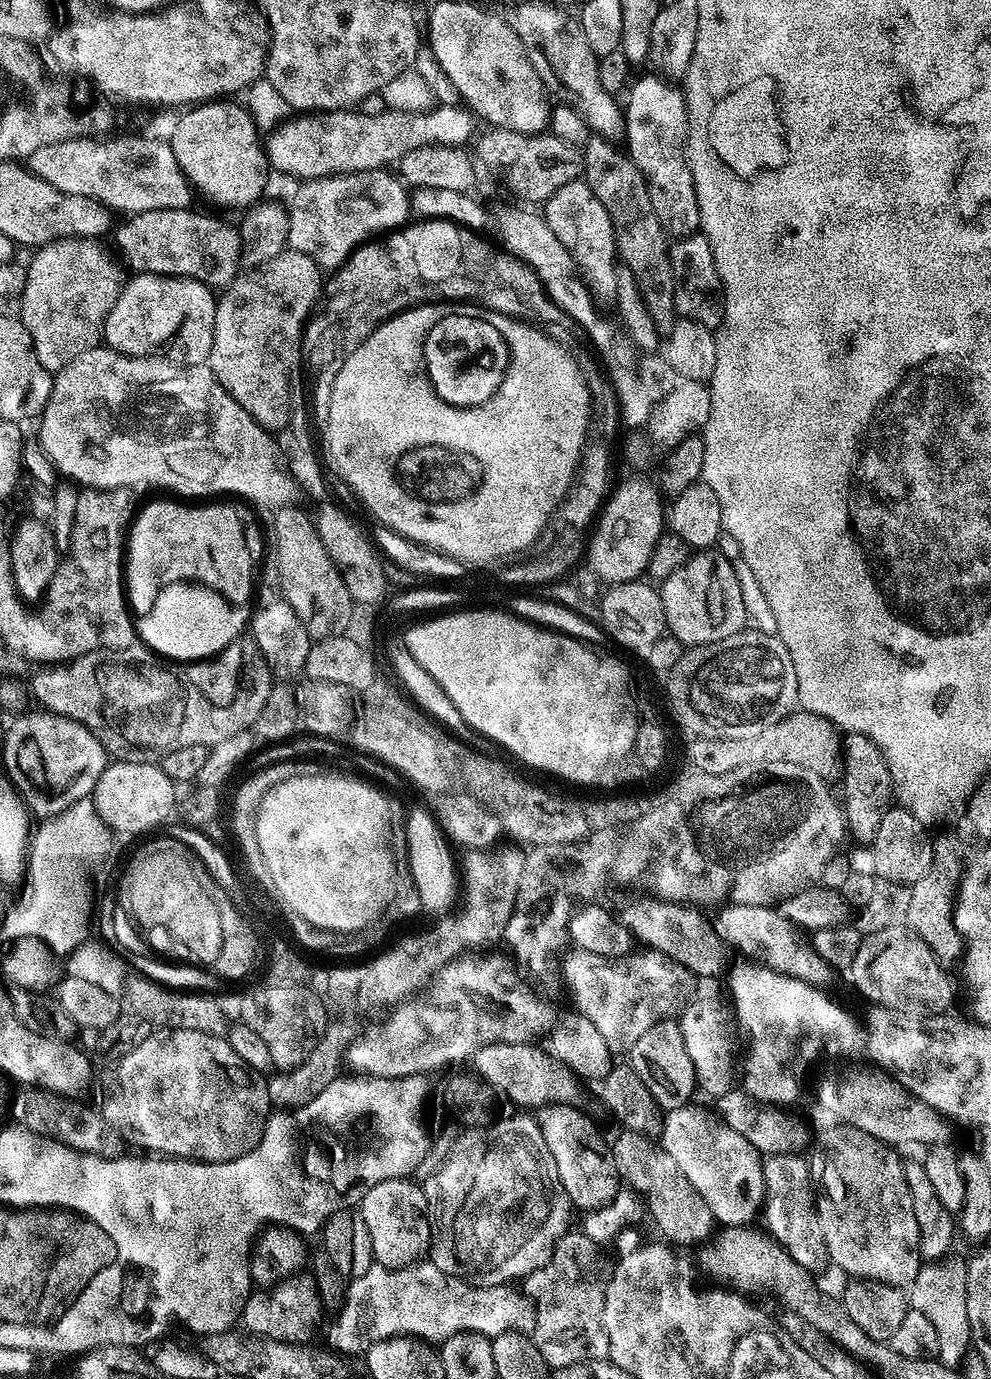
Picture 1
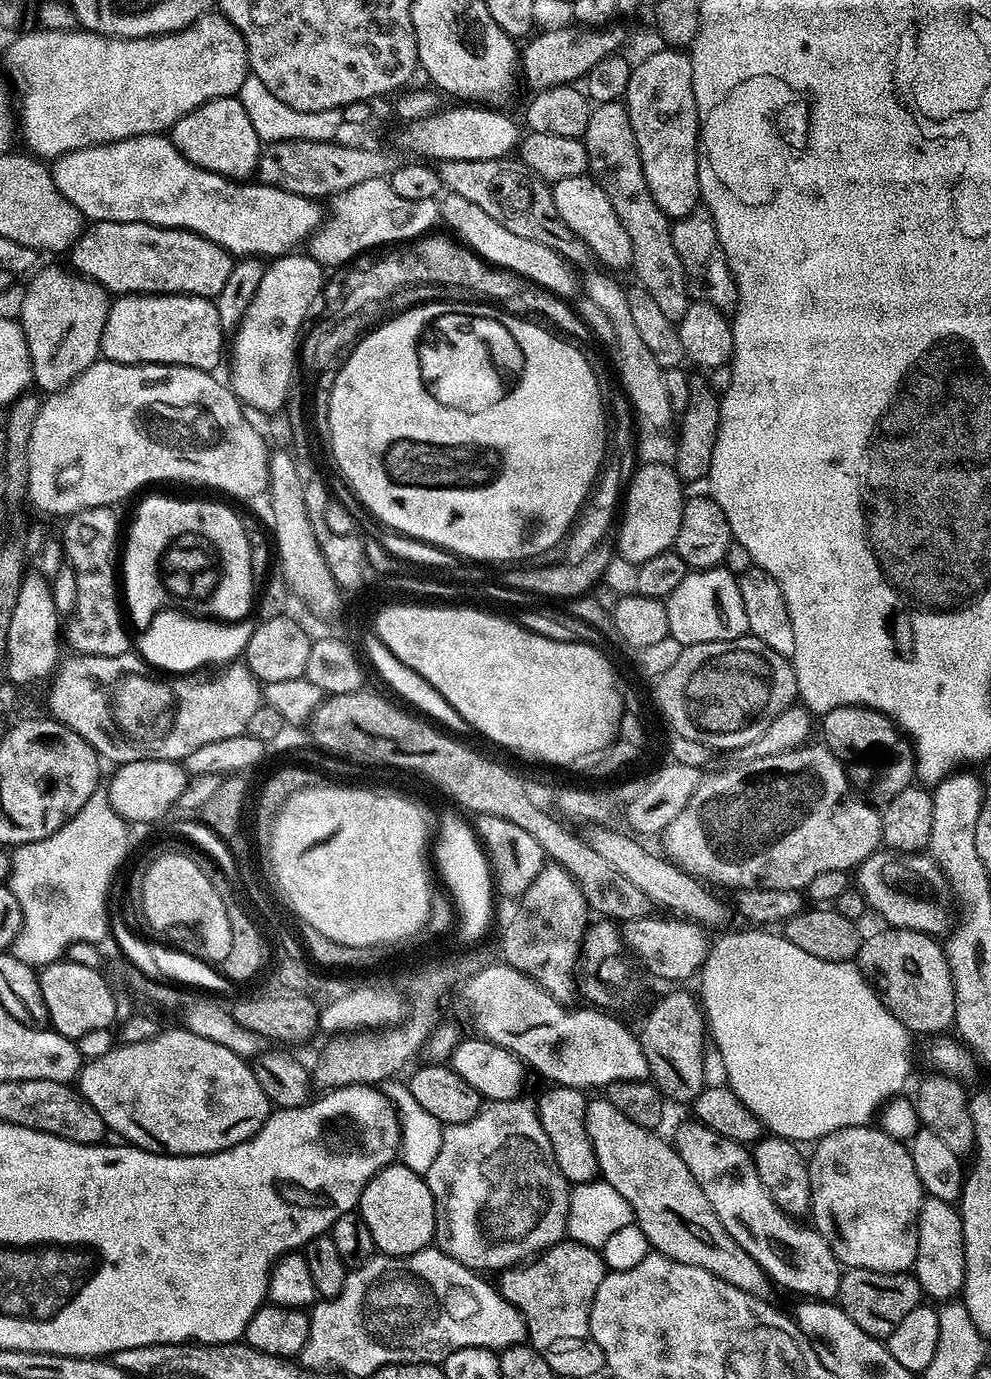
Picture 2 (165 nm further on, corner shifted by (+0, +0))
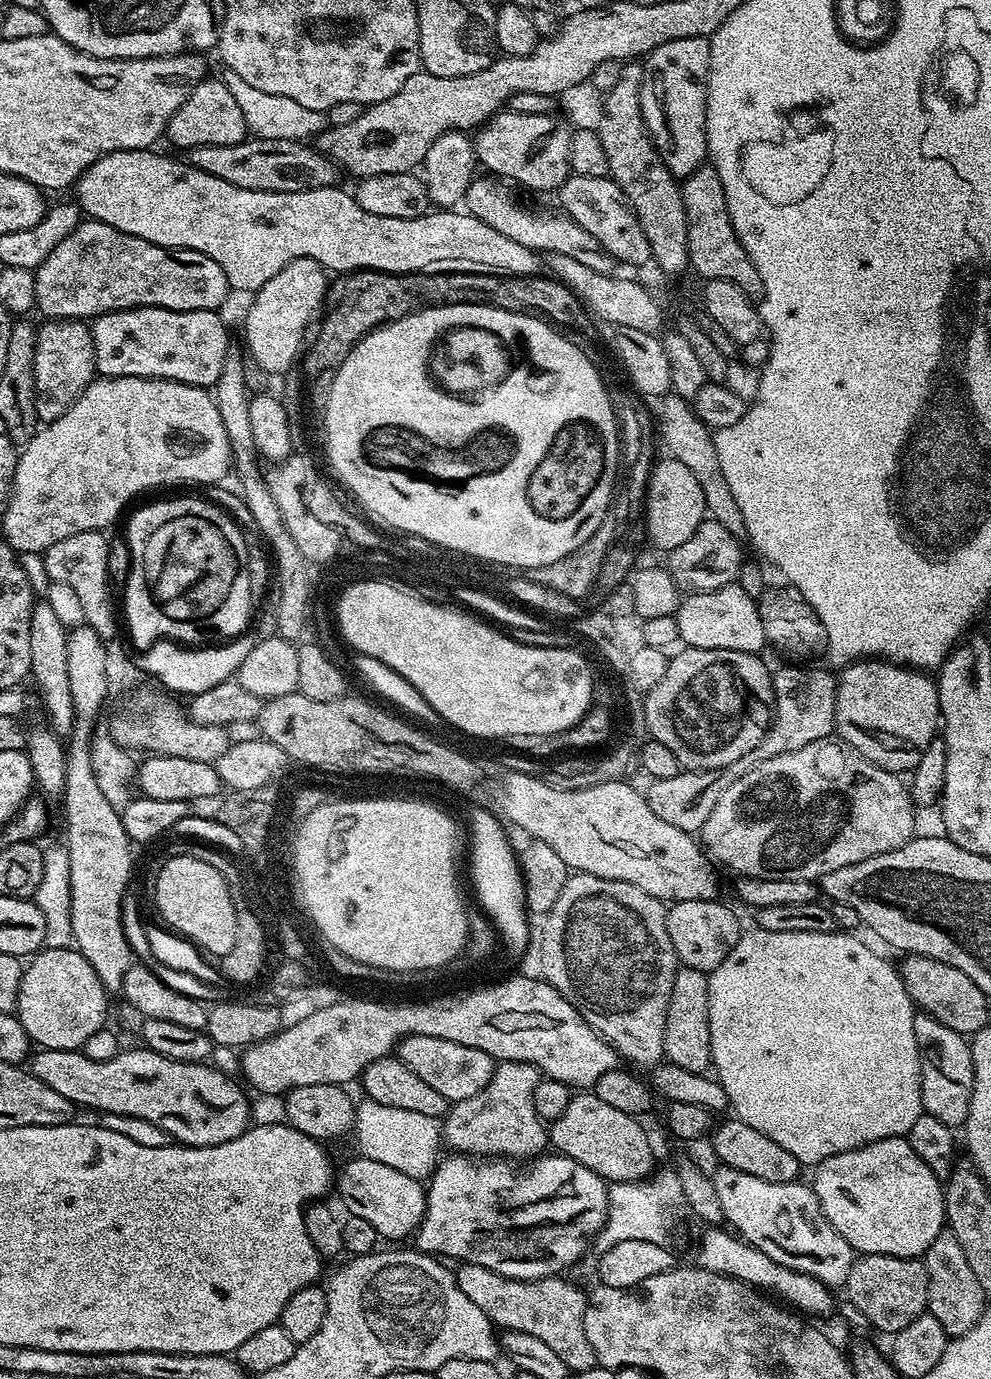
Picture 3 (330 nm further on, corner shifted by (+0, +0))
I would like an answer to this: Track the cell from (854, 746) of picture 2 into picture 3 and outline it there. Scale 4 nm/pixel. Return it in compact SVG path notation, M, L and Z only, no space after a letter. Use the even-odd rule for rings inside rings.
M879 658L852 661L841 672L835 694L837 737L880 769L897 774L910 772L940 728L935 679L919 669Z

